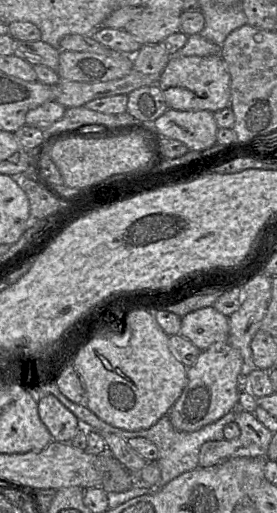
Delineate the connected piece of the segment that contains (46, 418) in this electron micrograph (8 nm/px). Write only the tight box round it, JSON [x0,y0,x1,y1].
[38,395,81,443]

